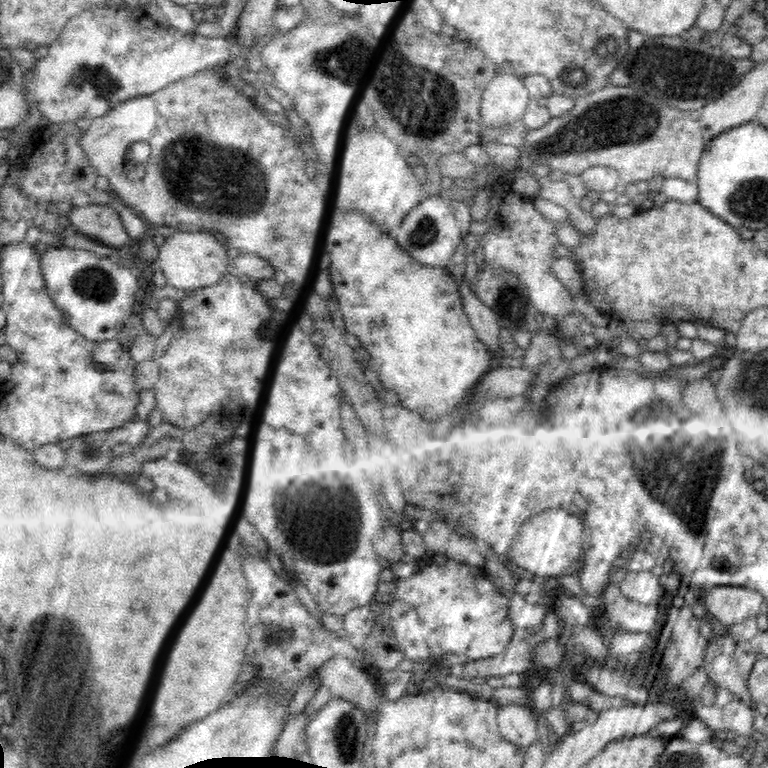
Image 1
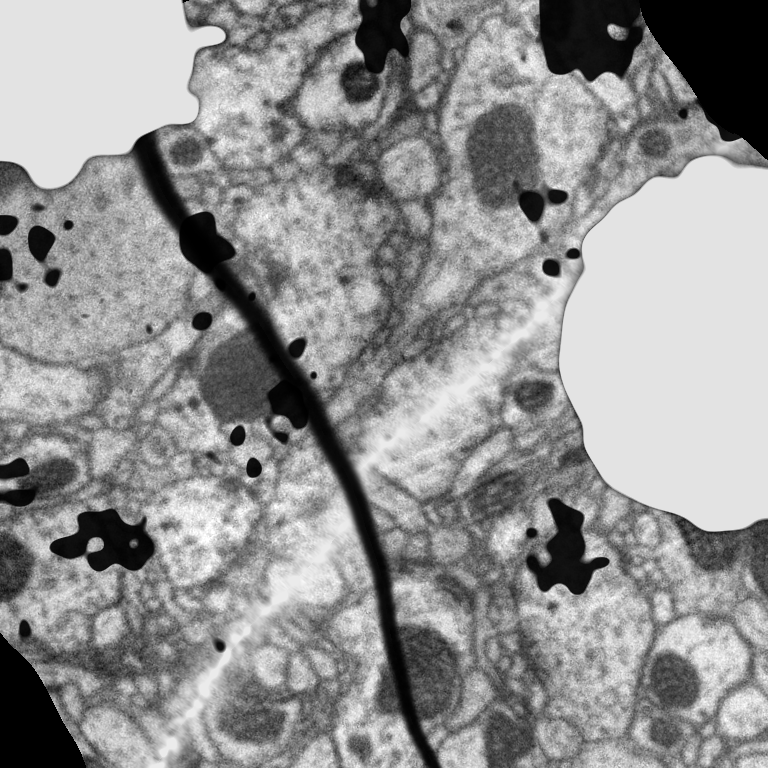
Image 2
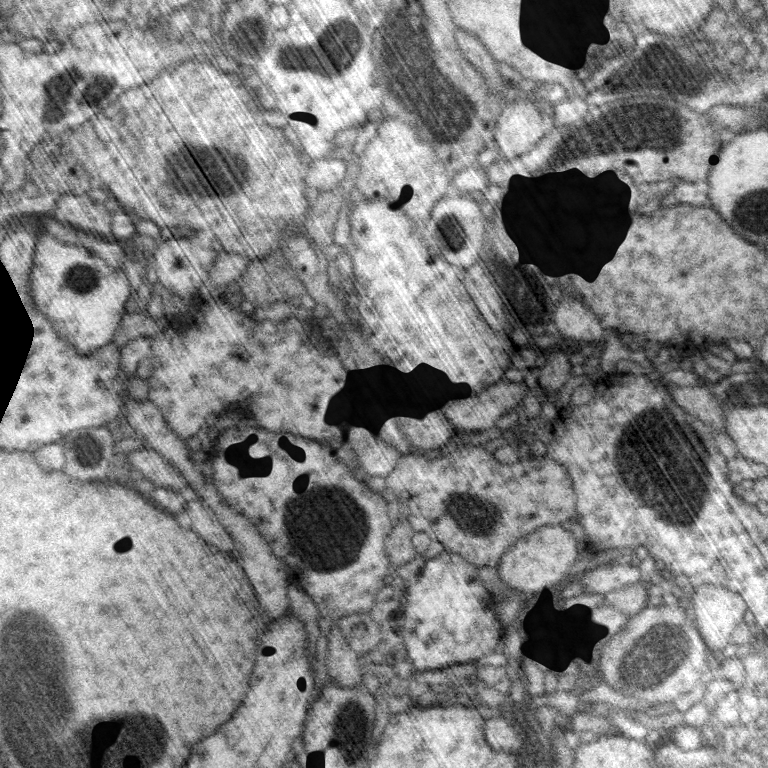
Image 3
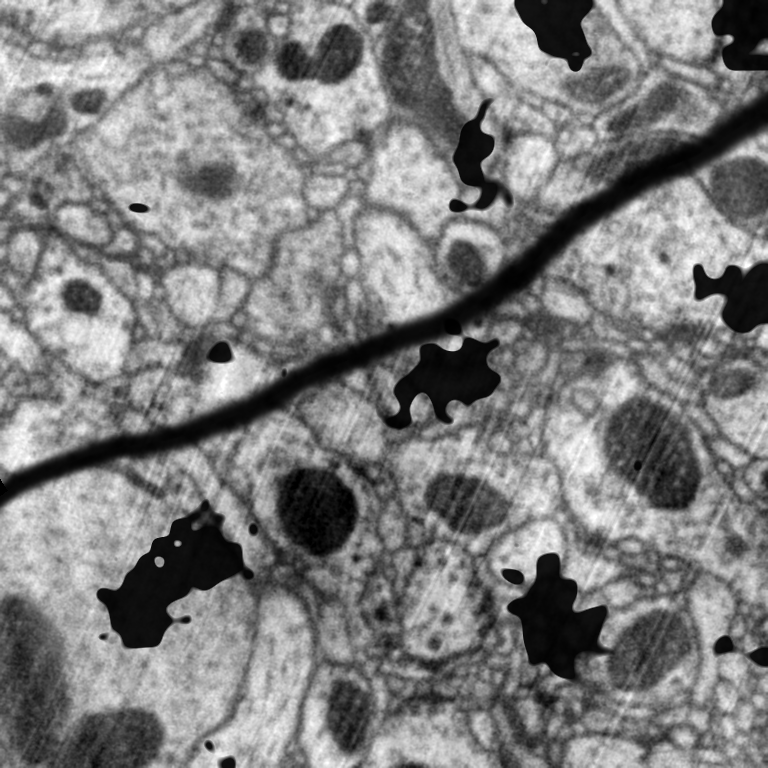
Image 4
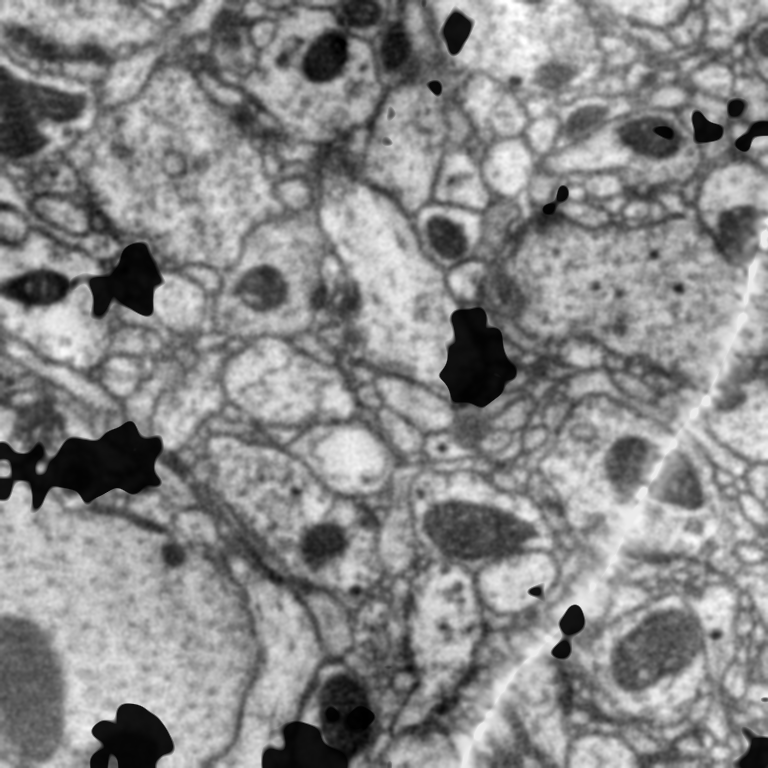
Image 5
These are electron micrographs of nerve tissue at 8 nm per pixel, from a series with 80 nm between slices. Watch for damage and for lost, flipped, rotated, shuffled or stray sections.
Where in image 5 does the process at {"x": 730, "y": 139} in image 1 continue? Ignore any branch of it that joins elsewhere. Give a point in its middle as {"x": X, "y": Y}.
{"x": 752, "y": 213}

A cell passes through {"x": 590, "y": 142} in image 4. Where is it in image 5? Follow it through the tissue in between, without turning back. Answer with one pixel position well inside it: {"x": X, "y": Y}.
{"x": 541, "y": 133}

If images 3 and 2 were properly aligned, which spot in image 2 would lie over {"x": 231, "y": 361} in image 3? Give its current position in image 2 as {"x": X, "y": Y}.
{"x": 320, "y": 251}

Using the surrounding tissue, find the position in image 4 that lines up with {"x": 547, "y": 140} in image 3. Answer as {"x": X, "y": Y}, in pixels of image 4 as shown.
{"x": 561, "y": 167}

